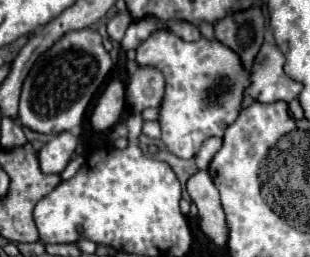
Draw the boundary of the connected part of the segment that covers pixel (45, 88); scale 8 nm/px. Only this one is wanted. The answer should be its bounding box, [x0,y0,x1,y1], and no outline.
[19,28,113,134]

